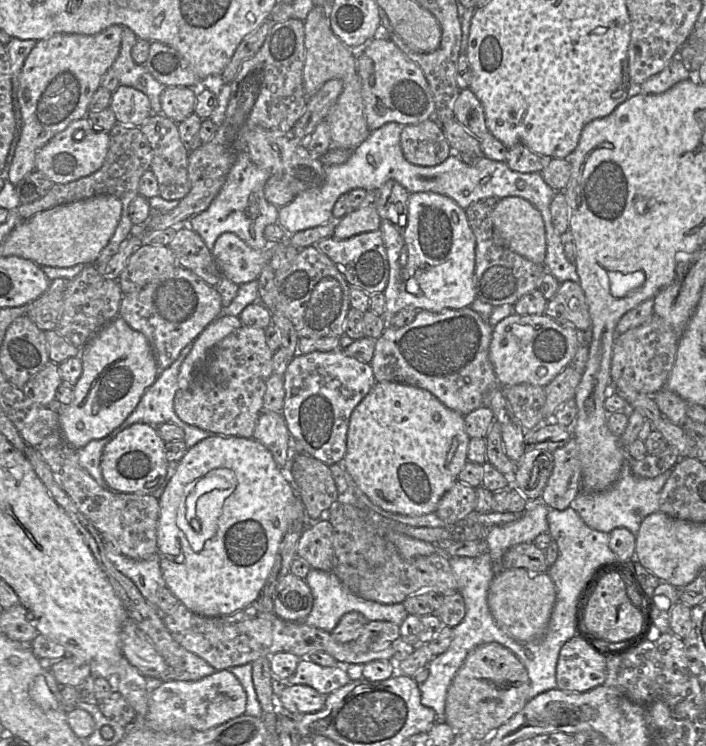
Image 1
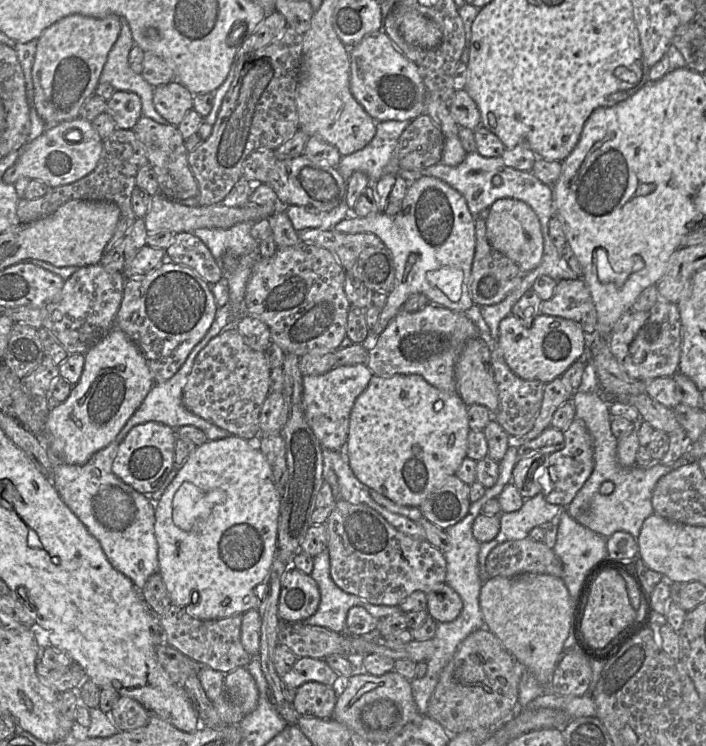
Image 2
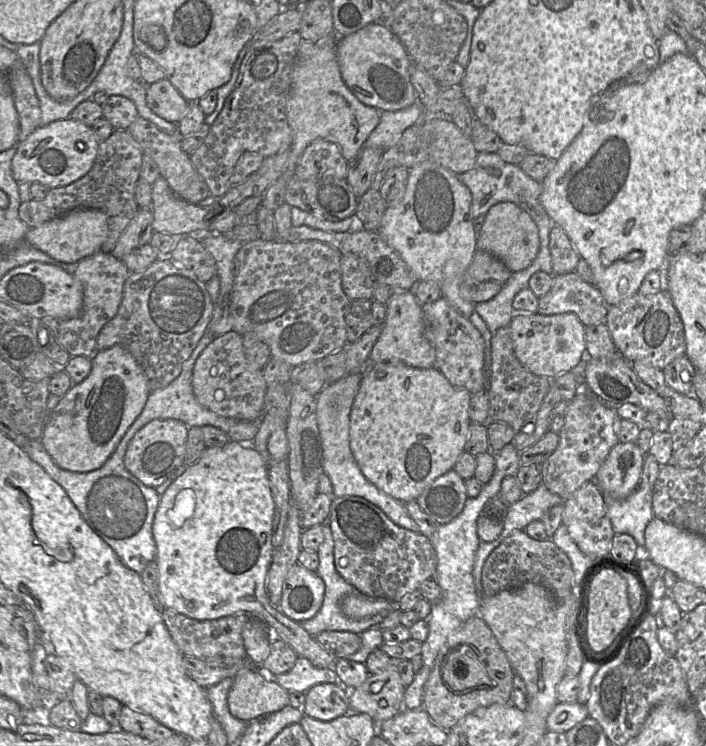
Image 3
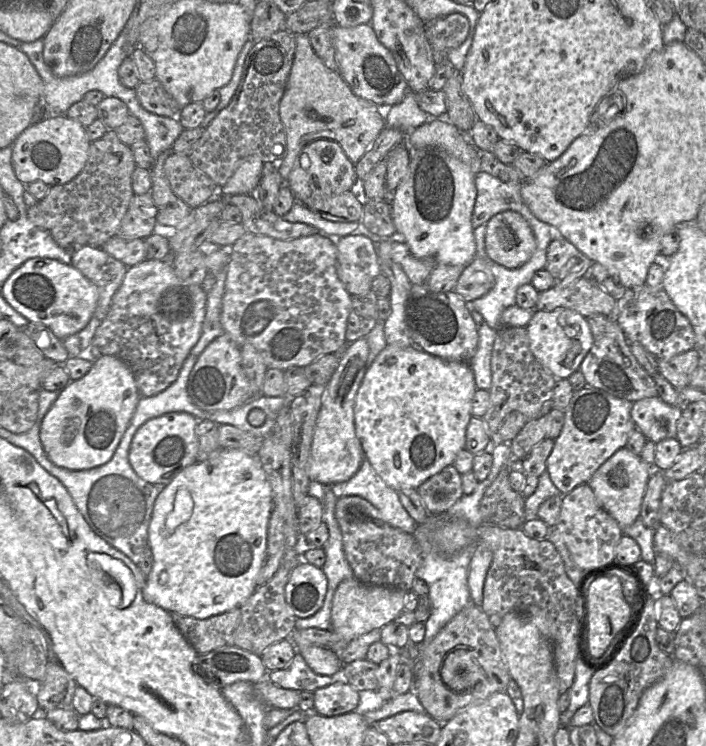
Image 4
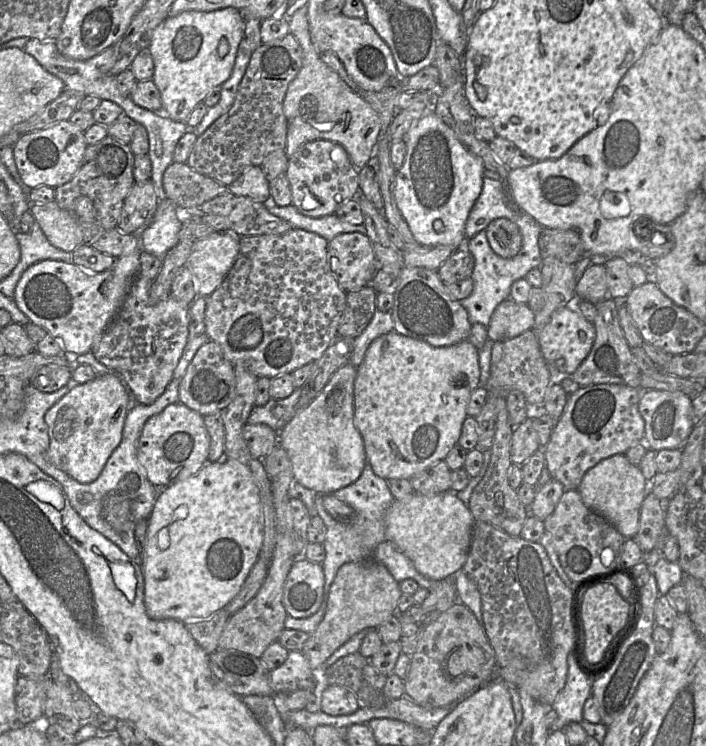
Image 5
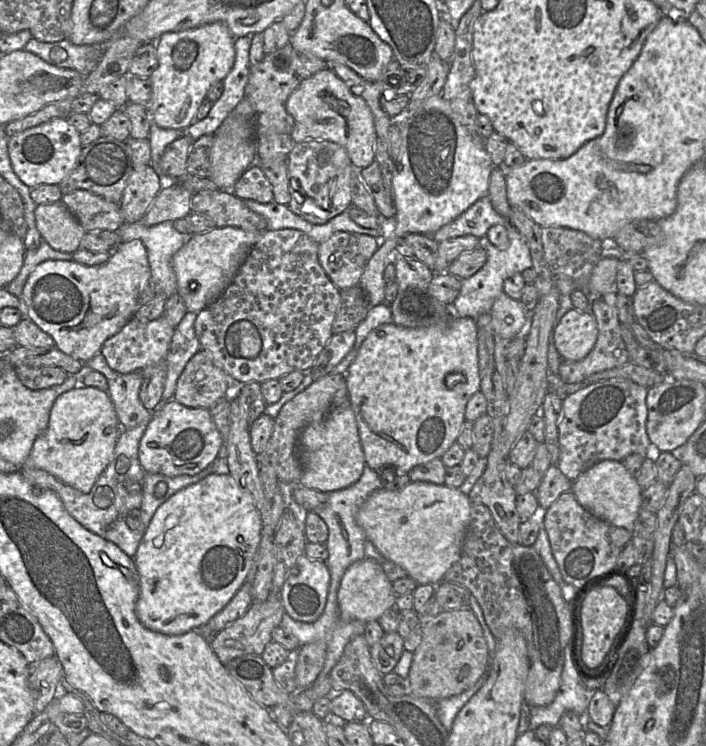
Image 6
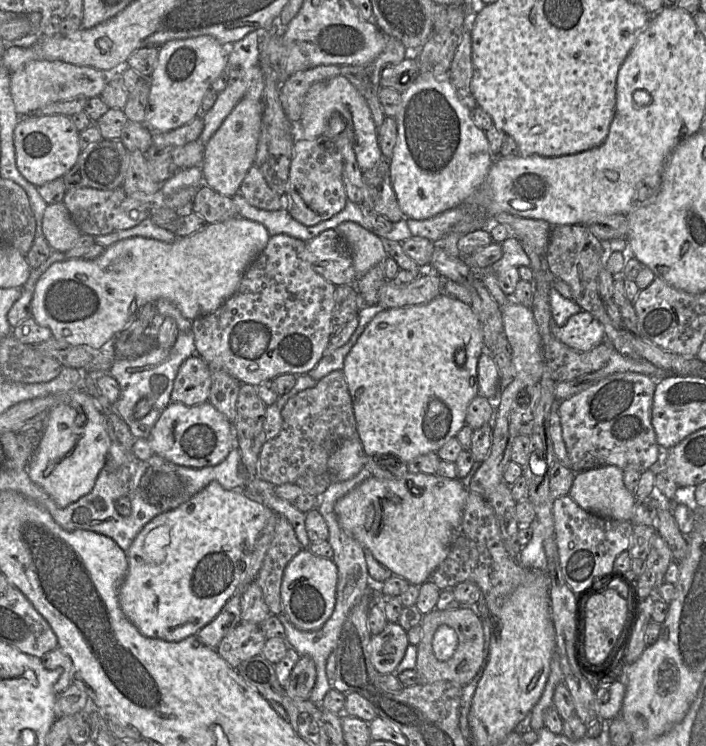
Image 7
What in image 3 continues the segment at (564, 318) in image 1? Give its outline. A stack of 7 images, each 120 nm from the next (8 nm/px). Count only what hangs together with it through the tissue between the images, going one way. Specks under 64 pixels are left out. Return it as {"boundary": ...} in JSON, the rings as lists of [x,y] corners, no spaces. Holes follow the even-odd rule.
{"boundary":[[[576,272],[554,275],[551,289],[538,301],[538,313],[553,315],[561,313],[573,313],[586,327],[604,323],[609,306],[599,289],[584,281]]]}

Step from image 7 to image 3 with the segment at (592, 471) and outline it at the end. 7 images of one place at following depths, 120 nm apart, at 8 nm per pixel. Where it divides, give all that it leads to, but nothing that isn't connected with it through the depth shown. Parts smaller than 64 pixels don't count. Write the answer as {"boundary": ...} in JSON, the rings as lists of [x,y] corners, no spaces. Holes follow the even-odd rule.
{"boundary":[[[618,442],[594,478],[603,495],[612,499],[628,497],[640,483],[645,455],[637,443]]]}

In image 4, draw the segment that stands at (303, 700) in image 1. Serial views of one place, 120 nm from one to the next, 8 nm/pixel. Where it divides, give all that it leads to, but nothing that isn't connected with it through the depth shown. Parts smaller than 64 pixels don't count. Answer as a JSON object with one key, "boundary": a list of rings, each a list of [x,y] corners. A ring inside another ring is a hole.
{"boundary":[[[338,681],[314,691],[314,710],[326,717],[353,712],[359,703],[359,691],[347,681]]]}

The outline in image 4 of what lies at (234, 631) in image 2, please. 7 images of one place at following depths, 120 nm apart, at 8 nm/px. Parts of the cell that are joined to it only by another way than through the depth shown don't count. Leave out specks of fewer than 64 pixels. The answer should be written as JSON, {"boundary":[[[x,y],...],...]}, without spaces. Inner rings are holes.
{"boundary":[[[240,607],[207,619],[171,613],[173,622],[198,655],[224,646],[233,646],[233,633],[240,623]]]}

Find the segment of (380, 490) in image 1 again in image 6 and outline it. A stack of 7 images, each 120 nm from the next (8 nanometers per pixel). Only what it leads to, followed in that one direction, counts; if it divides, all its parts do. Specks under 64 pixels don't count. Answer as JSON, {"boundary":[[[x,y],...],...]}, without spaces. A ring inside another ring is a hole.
{"boundary":[[[452,316],[447,323],[436,323],[419,328],[401,327],[390,322],[373,329],[362,342],[355,359],[346,372],[348,398],[357,422],[365,463],[377,472],[383,466],[394,466],[396,474],[405,474],[417,464],[441,457],[456,441],[465,421],[466,403],[475,392],[480,390],[480,383],[481,372],[478,366],[478,327],[476,320],[469,317]]]}

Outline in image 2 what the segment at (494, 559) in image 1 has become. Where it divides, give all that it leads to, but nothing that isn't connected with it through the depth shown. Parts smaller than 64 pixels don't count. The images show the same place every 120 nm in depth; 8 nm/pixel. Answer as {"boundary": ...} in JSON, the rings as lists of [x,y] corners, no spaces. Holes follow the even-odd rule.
{"boundary":[[[543,493],[524,499],[522,507],[514,512],[502,512],[499,515],[500,528],[497,536],[489,541],[481,543],[478,554],[479,575],[483,582],[487,580],[486,558],[493,548],[508,540],[519,540],[529,536],[529,532],[536,526],[552,520],[566,507],[548,503]]]}

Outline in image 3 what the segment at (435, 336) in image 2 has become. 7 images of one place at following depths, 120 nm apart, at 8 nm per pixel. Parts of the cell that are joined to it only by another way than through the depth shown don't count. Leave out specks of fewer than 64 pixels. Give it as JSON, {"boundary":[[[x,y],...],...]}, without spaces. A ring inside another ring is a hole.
{"boundary":[[[392,291],[386,304],[383,329],[371,350],[370,360],[374,363],[401,361],[417,368],[435,367],[435,352],[424,336],[422,307],[413,291]]]}

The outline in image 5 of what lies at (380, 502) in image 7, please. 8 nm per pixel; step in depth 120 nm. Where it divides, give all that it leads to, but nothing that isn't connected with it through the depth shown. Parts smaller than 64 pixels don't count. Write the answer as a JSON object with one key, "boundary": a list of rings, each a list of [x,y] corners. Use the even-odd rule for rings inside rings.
{"boundary":[[[446,490],[427,495],[414,492],[402,500],[394,499],[384,515],[386,540],[393,542],[420,574],[433,581],[452,578],[462,569],[470,549],[475,519],[468,506],[455,492],[457,491]]]}

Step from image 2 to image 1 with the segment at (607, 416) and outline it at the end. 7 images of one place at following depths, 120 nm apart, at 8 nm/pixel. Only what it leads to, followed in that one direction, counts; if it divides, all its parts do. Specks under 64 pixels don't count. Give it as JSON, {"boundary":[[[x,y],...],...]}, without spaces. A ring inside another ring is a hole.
{"boundary":[[[626,455],[620,475],[612,486],[601,492],[581,490],[571,502],[570,507],[579,514],[581,519],[590,528],[610,534],[613,529],[624,527],[636,537],[643,519],[652,513],[660,511],[660,492],[672,469],[668,469],[654,478],[643,478],[632,473],[629,459],[630,457]]]}

